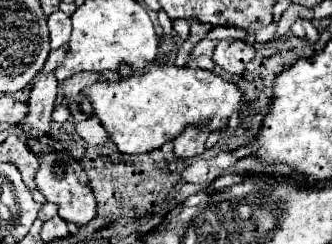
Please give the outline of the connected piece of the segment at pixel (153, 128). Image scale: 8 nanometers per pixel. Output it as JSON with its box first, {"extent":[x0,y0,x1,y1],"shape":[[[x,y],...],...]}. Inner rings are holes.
{"extent":[82,61,244,155],"shape":[[[158,61],[148,63],[144,71],[136,71],[128,79],[118,83],[94,83],[82,93],[90,99],[94,115],[110,133],[112,143],[126,155],[160,149],[164,143],[176,139],[188,125],[222,131],[228,127],[232,113],[240,113],[244,105],[244,93],[212,71]]]}

